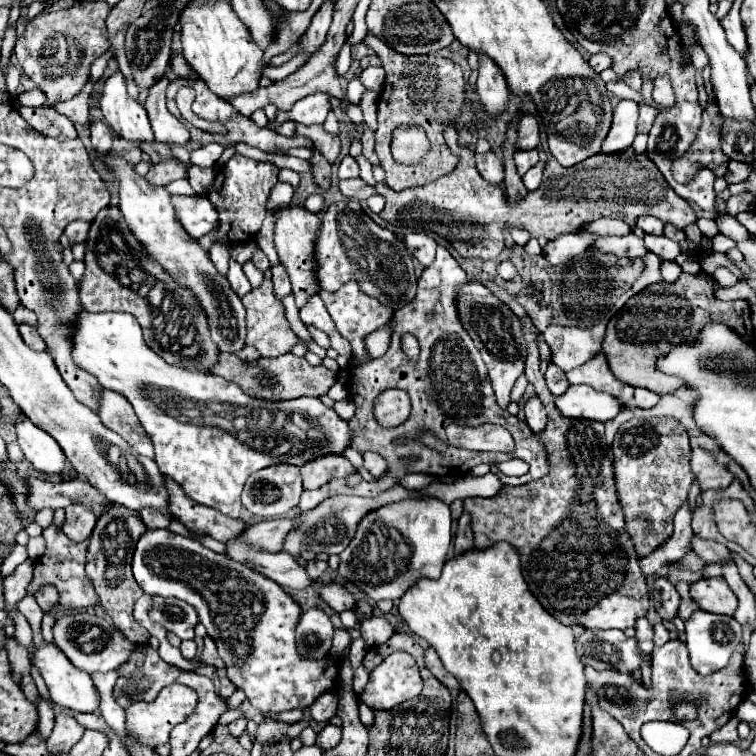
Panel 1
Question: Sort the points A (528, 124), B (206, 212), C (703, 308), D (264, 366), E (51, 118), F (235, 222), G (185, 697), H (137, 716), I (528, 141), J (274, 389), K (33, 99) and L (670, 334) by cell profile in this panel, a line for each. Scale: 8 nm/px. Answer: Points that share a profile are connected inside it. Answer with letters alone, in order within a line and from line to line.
A I
B
C L
D J
E
F
G H
K

